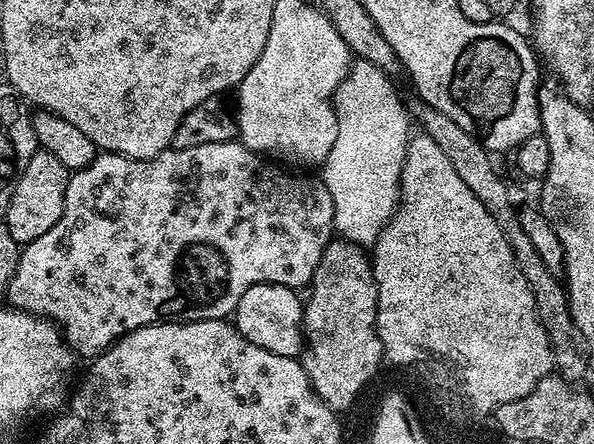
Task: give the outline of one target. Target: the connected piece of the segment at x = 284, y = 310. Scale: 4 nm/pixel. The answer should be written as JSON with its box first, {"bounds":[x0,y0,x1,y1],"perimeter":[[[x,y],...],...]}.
{"bounds":[235,283,303,358],"perimeter":[[[256,283],[239,297],[235,312],[237,332],[251,345],[267,349],[267,353],[279,353],[279,357],[298,358],[303,351],[303,299],[294,288],[274,283]]]}

